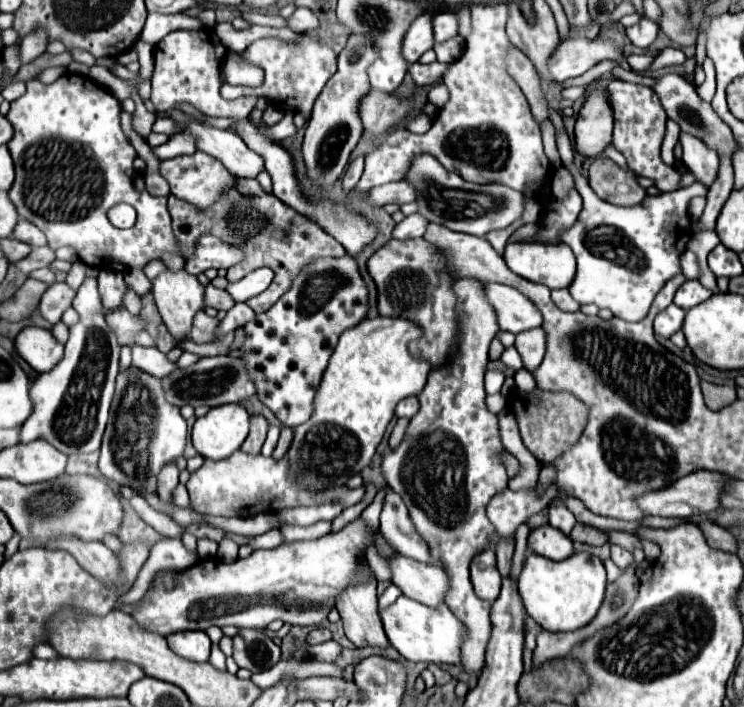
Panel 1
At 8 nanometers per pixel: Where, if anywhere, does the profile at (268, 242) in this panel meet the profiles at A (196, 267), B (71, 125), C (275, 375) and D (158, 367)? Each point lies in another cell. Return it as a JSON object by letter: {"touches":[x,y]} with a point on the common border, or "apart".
{"A":{"touches":[223,242]},"B":{"touches":[171,226]},"C":{"touches":[295,275]},"D":"apart"}

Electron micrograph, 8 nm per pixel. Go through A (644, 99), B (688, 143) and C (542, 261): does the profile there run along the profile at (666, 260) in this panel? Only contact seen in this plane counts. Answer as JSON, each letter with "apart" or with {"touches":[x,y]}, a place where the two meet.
{"A":{"touches":[672,191]},"B":{"touches":[703,184]},"C":{"touches":[575,261]}}

